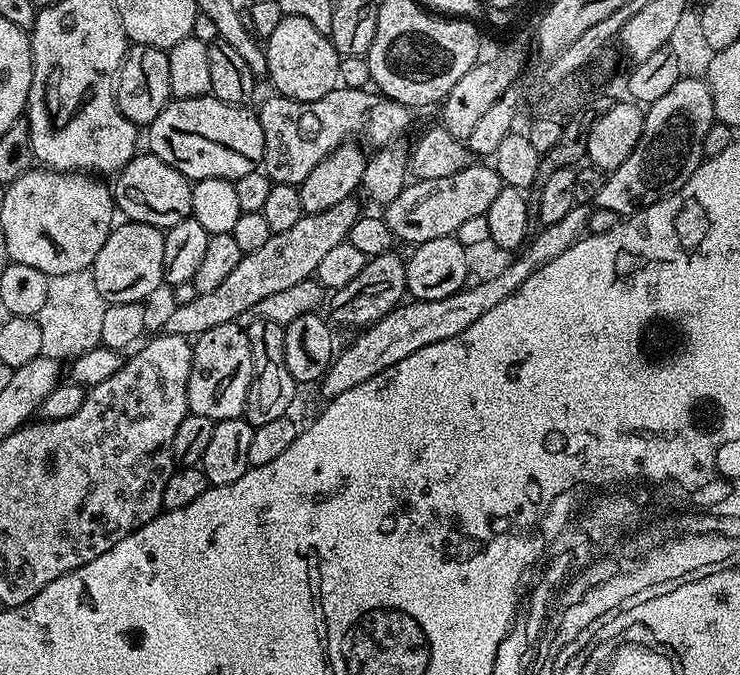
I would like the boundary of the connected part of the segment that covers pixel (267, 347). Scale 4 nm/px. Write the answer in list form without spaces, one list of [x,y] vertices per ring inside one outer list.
[[[256,316],[246,324],[250,354],[252,355],[252,381],[246,398],[243,419],[249,424],[265,424],[274,422],[274,418],[289,415],[288,407],[296,396],[298,385],[286,366],[286,334],[285,325],[271,316]]]

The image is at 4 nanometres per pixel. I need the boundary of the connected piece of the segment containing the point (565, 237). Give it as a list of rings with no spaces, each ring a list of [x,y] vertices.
[[[580,202],[570,210],[570,214],[566,214],[566,218],[554,224],[543,225],[539,229],[541,232],[531,237],[530,243],[515,257],[517,260],[513,264],[506,265],[497,276],[485,275],[478,282],[478,286],[465,286],[460,291],[437,300],[412,300],[401,303],[380,320],[369,324],[349,348],[344,348],[341,352],[339,349],[338,355],[328,365],[328,371],[318,384],[321,394],[324,398],[342,394],[374,378],[382,370],[402,362],[402,358],[410,358],[410,354],[422,350],[422,346],[446,342],[446,338],[462,334],[466,326],[474,326],[474,322],[478,322],[478,318],[482,318],[486,310],[494,310],[498,302],[510,298],[510,294],[514,294],[514,290],[518,290],[518,286],[522,286],[522,282],[530,278],[535,268],[540,268],[546,262],[558,258],[562,250],[570,250],[570,246],[574,246],[576,241],[588,232],[589,211],[589,205]]]

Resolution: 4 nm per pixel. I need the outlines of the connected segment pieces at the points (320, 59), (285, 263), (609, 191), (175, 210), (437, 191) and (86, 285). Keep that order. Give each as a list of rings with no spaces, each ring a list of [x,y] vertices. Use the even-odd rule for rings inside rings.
[[[285,16],[274,29],[274,34],[266,37],[268,53],[267,79],[277,93],[291,100],[310,102],[322,98],[322,94],[330,94],[337,87],[340,79],[340,53],[332,45],[325,33],[314,30],[306,18]]]
[[[355,195],[347,196],[342,198],[342,202],[330,206],[330,210],[309,212],[298,218],[290,230],[273,232],[260,249],[244,253],[238,267],[215,290],[200,294],[187,306],[173,307],[172,313],[164,320],[163,331],[170,336],[195,338],[206,330],[214,330],[214,326],[239,321],[239,316],[247,317],[258,306],[258,302],[262,302],[262,298],[270,298],[290,286],[298,286],[298,282],[313,279],[318,262],[322,262],[322,258],[326,258],[326,253],[334,250],[334,246],[347,241],[354,222],[362,214],[356,199]]]
[[[685,75],[658,102],[647,105],[642,138],[634,146],[634,154],[614,171],[607,173],[602,190],[594,201],[596,208],[614,210],[617,217],[627,218],[646,206],[654,206],[662,198],[682,190],[705,159],[706,130],[717,123],[716,111],[707,79]]]
[[[137,154],[132,161],[115,173],[116,184],[111,185],[117,209],[125,212],[128,220],[149,224],[161,230],[178,226],[178,222],[192,215],[192,184],[174,166],[151,154]]]
[[[474,162],[458,174],[446,178],[414,180],[407,183],[397,198],[385,205],[382,215],[391,228],[397,241],[404,241],[408,246],[415,246],[431,239],[455,235],[459,226],[467,219],[487,215],[490,204],[504,187],[503,180],[495,167],[482,162]]]
[[[91,269],[49,277],[46,303],[36,319],[42,326],[41,355],[65,360],[75,358],[100,344],[107,304],[98,293]]]

